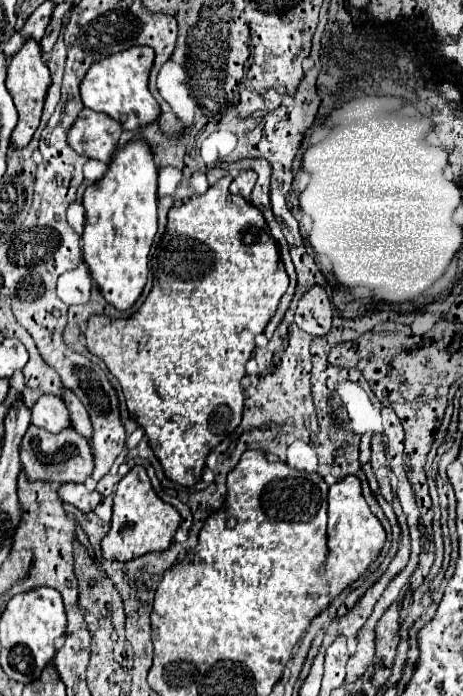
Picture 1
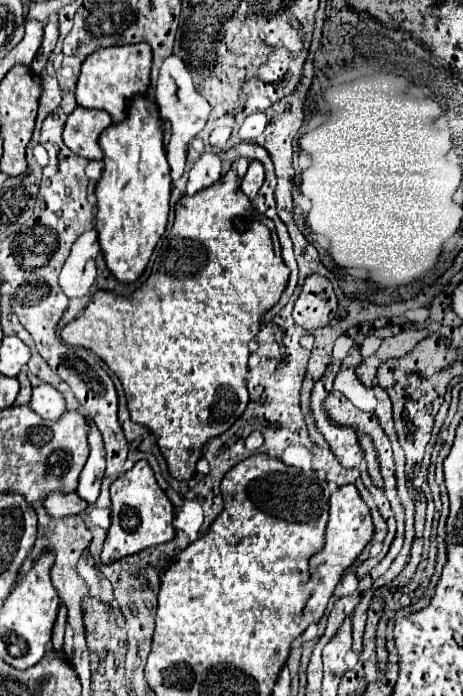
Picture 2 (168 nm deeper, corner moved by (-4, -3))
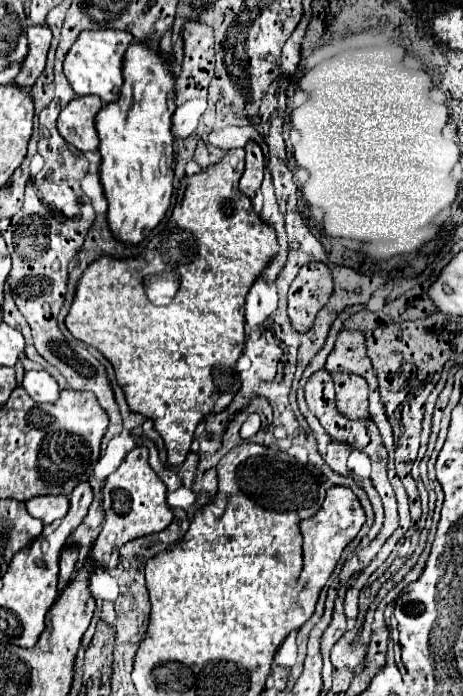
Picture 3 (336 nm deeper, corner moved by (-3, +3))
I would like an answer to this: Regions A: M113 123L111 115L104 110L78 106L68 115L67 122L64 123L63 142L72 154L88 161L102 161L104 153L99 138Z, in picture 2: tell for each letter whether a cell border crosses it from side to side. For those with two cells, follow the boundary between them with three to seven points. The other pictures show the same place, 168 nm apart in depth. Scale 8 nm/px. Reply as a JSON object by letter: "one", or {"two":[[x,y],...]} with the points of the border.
{"A":"one"}

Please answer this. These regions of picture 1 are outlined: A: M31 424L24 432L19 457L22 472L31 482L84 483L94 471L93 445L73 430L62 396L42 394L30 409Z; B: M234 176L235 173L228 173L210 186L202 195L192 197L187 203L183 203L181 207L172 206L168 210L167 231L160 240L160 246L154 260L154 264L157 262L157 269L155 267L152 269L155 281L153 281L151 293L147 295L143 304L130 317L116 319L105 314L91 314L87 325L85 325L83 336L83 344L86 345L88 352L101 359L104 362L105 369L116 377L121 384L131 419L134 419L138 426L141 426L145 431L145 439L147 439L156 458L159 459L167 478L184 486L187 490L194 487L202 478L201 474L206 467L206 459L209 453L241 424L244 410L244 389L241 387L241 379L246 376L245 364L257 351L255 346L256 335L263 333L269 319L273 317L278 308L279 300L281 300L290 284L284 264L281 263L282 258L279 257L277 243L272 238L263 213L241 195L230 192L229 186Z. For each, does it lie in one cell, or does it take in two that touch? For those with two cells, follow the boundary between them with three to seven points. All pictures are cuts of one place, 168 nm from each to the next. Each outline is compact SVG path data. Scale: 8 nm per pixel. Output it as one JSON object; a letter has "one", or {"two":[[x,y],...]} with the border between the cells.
{"A":{"two":[[32,424],[42,426],[51,432],[59,431],[63,427],[69,426]]},"B":"one"}

